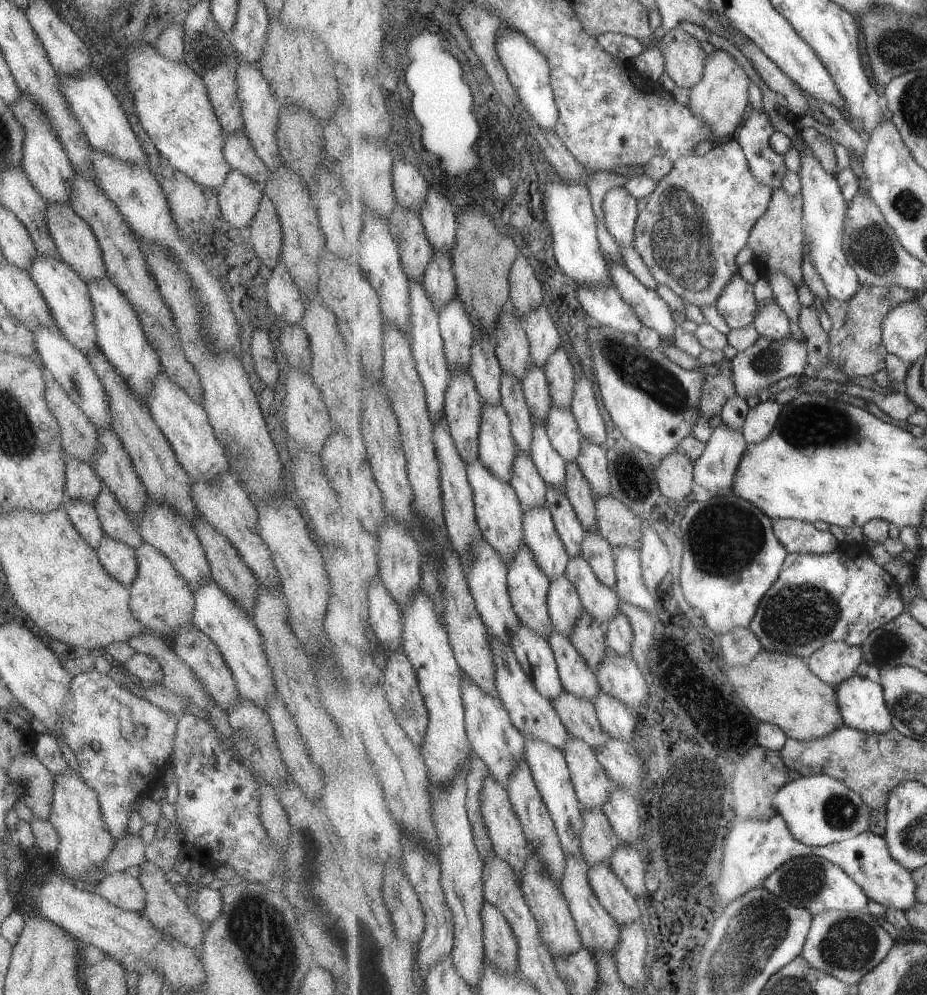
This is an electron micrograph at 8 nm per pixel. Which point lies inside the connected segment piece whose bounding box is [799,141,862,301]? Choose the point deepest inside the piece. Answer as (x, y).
(825, 209)

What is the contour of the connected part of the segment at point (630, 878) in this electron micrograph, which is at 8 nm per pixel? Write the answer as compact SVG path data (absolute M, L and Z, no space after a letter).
M624 844L615 850L610 864L619 879L630 889L632 894L647 892L645 886L645 862L633 844Z

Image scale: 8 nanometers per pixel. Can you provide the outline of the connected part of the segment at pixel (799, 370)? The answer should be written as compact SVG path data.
M766 337L751 346L748 350L737 353L732 358L732 380L736 387L736 394L743 399L749 396L765 398L773 384L786 377L803 375L805 364L808 364L808 345L806 337L803 341L790 338L775 341Z

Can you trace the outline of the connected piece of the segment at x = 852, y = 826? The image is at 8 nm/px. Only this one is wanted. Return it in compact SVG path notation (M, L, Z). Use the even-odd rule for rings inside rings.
M828 775L800 777L777 792L773 798L778 814L788 823L789 831L801 843L811 847L825 847L868 831L872 811L868 804L845 783Z

